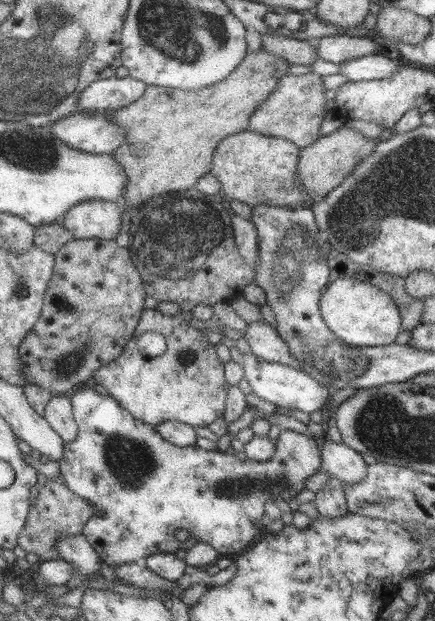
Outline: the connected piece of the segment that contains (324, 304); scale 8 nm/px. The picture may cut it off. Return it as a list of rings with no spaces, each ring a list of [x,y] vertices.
[[[335,279],[322,291],[318,308],[325,325],[336,339],[355,347],[375,347],[395,342],[400,333],[401,316],[397,306],[374,285],[355,279]]]

